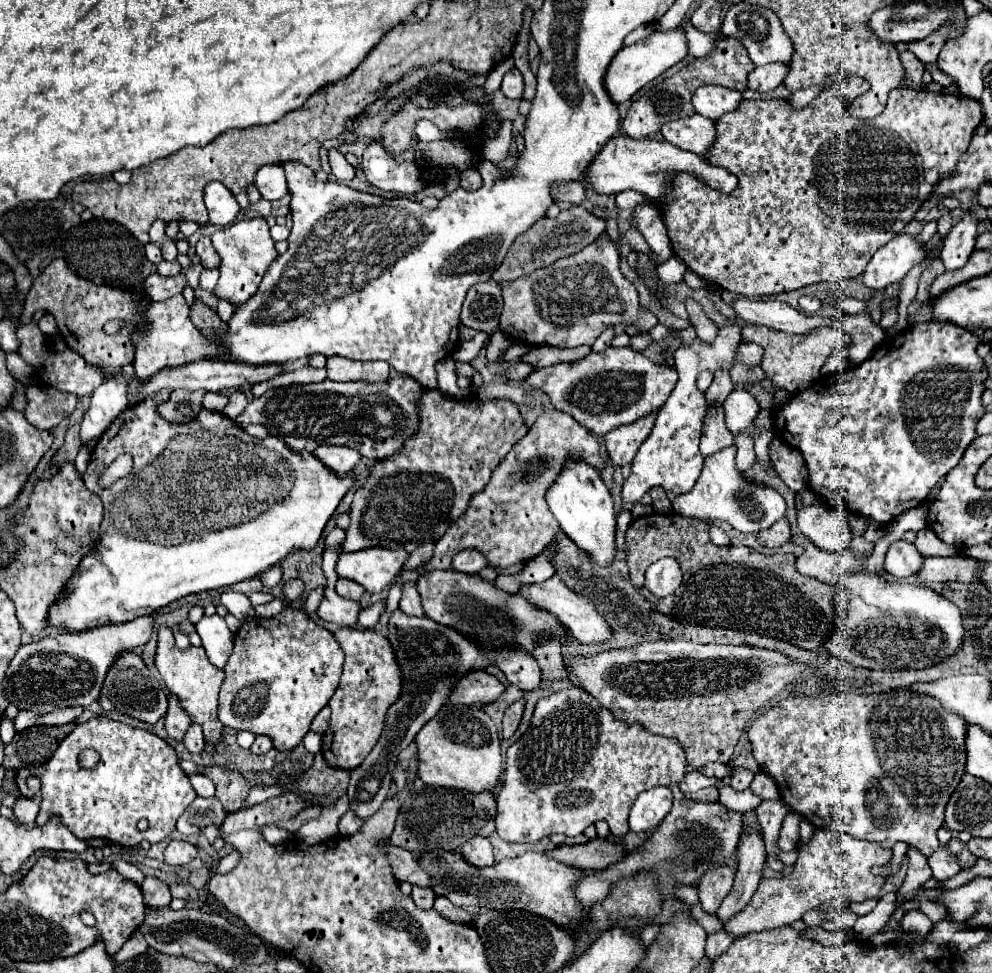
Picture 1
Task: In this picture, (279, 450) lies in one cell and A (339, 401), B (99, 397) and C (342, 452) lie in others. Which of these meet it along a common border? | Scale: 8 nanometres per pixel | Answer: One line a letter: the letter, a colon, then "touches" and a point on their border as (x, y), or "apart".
A: touches (289, 446)
B: touches (113, 420)
C: touches (328, 467)

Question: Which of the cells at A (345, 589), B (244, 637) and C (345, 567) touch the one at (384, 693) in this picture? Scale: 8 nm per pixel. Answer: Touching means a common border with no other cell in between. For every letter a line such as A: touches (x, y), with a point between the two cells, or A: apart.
A: apart
B: touches (341, 666)
C: apart

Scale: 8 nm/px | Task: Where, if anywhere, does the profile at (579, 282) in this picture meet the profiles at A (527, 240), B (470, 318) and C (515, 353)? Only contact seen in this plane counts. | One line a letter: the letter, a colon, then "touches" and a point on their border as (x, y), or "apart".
A: touches (553, 262)
B: touches (502, 305)
C: touches (523, 342)

